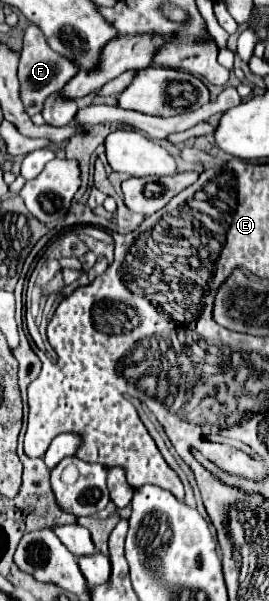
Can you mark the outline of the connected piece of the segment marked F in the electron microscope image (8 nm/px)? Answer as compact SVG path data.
M29 25L27 33L25 33L25 41L23 41L23 51L21 51L21 59L19 59L19 95L23 101L23 107L29 115L41 113L41 103L45 101L47 95L51 95L53 91L59 91L67 85L67 81L77 73L77 67L73 67L73 63L69 63L69 59L55 55L55 51L51 51L45 43L45 37L37 31L37 27Z

